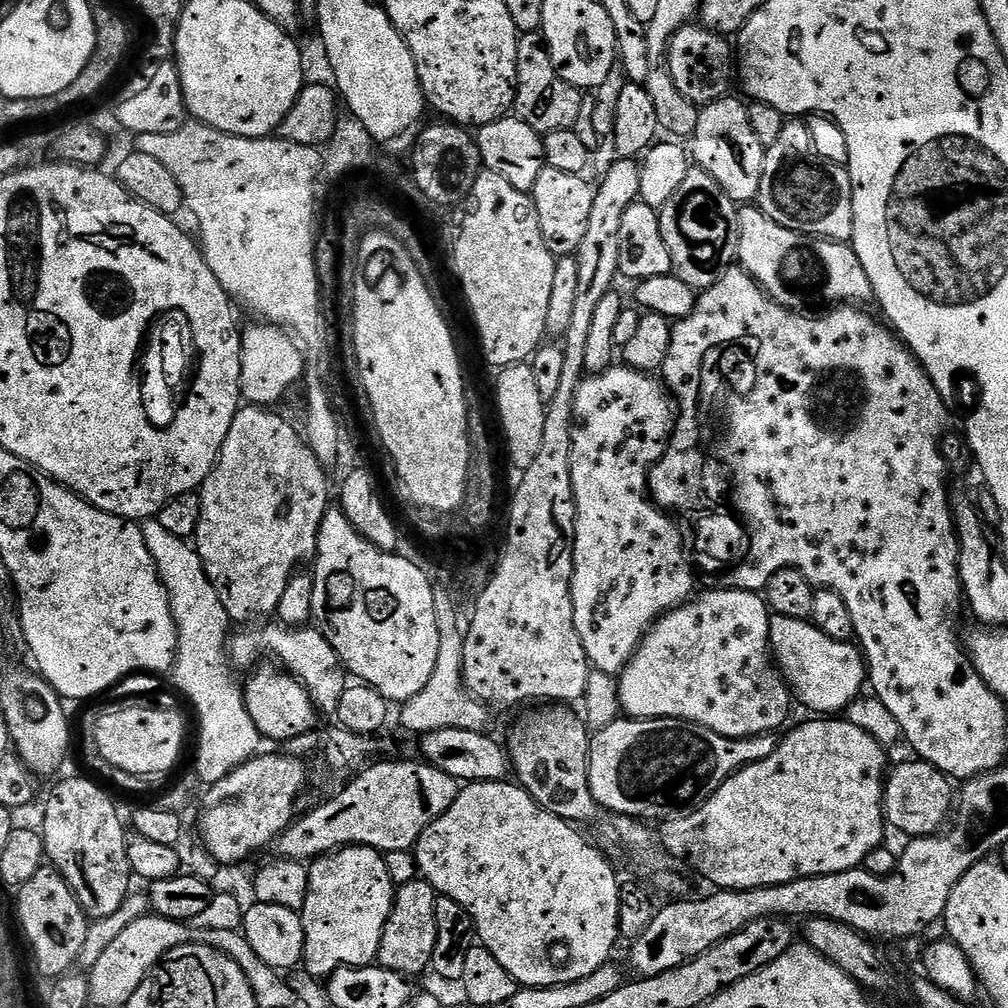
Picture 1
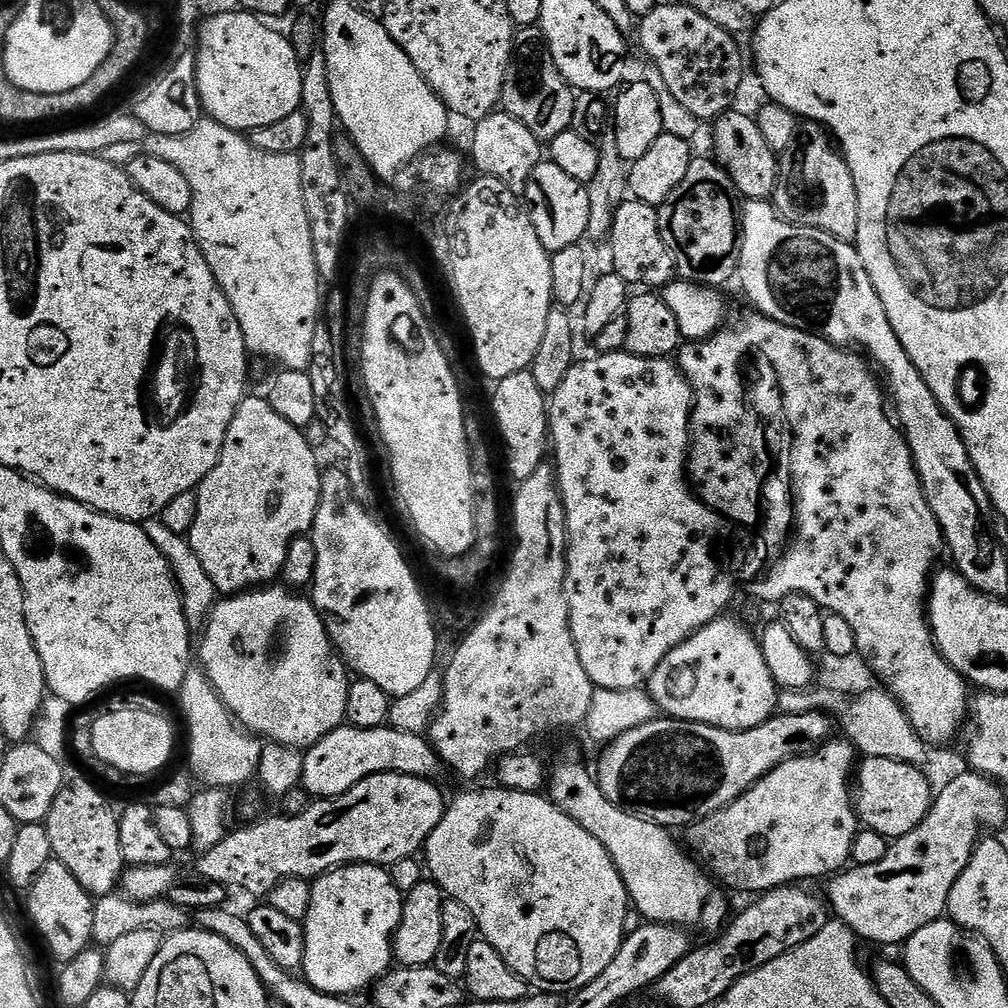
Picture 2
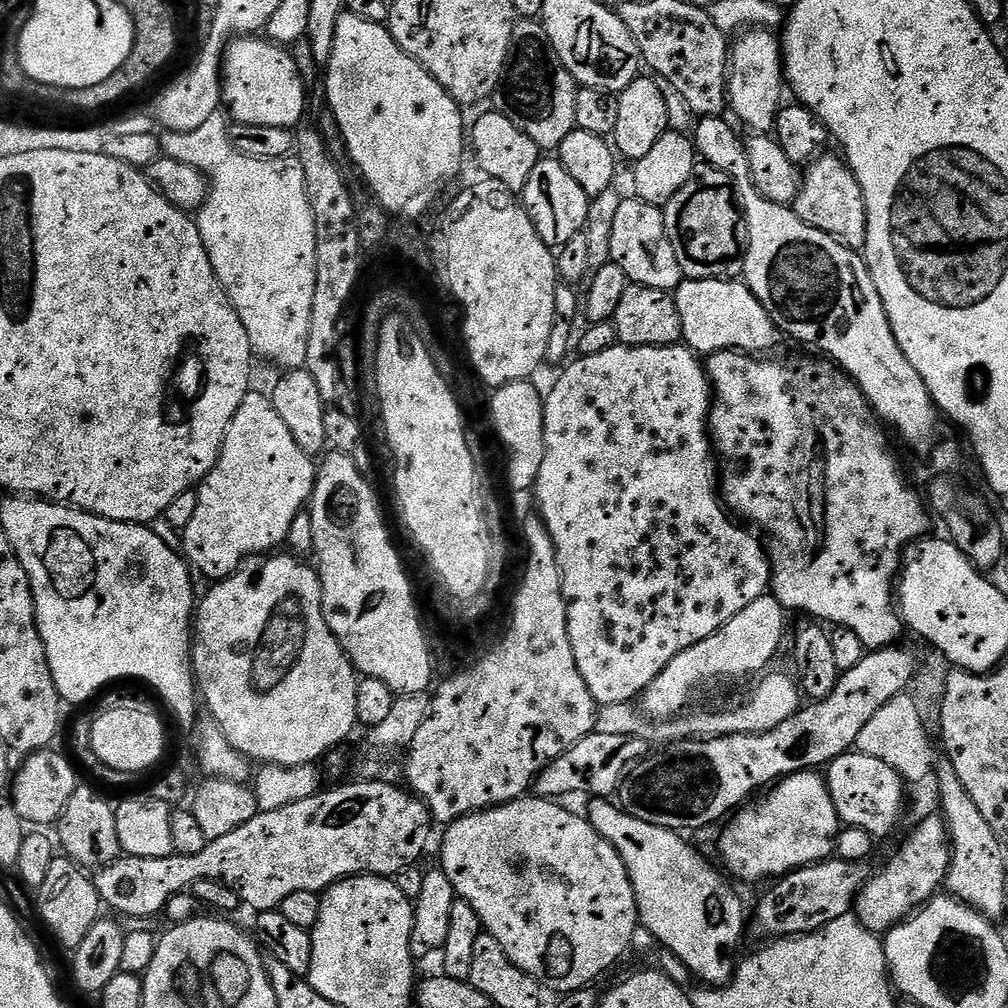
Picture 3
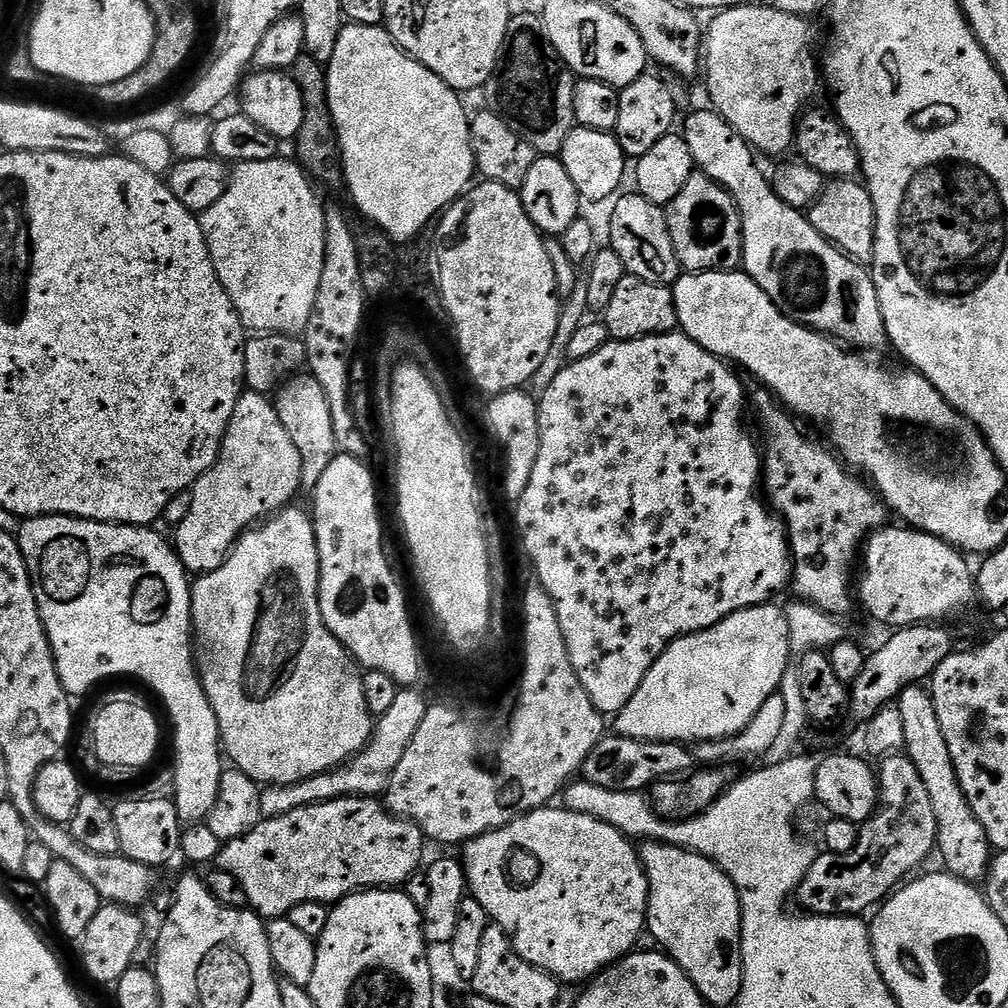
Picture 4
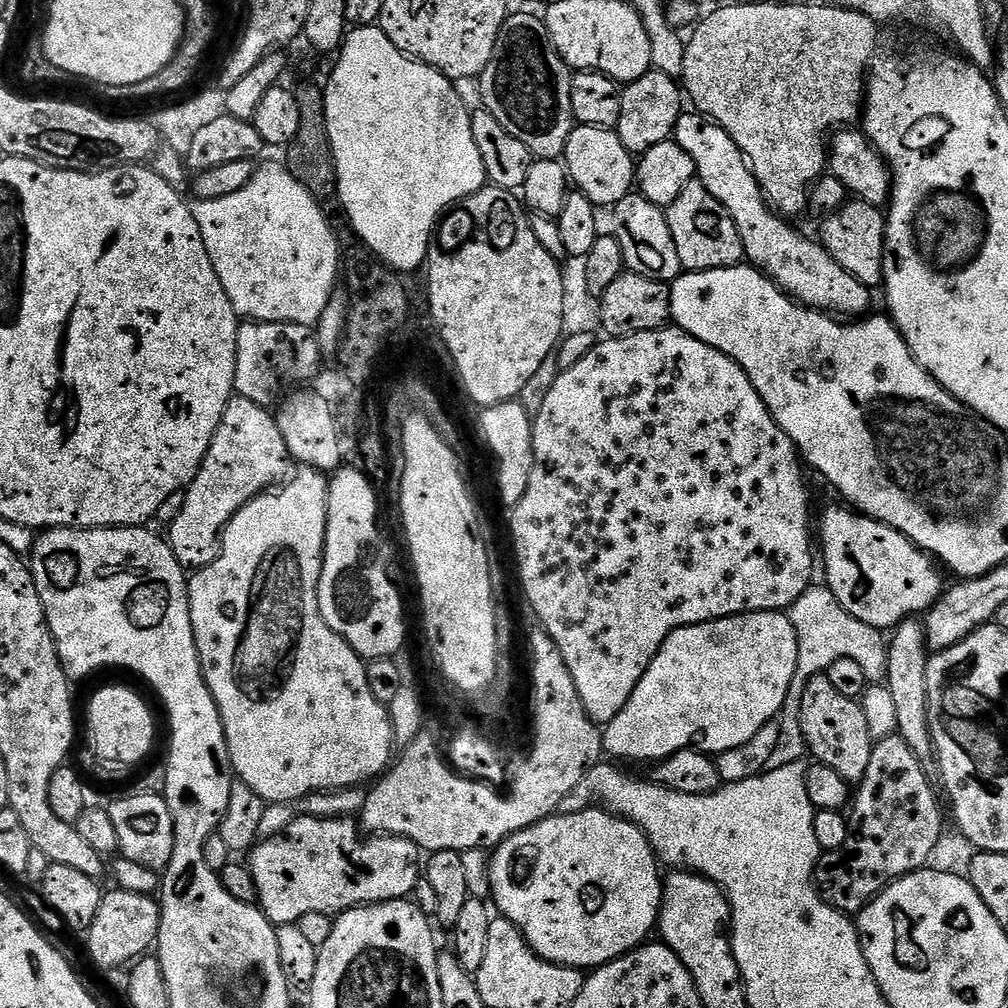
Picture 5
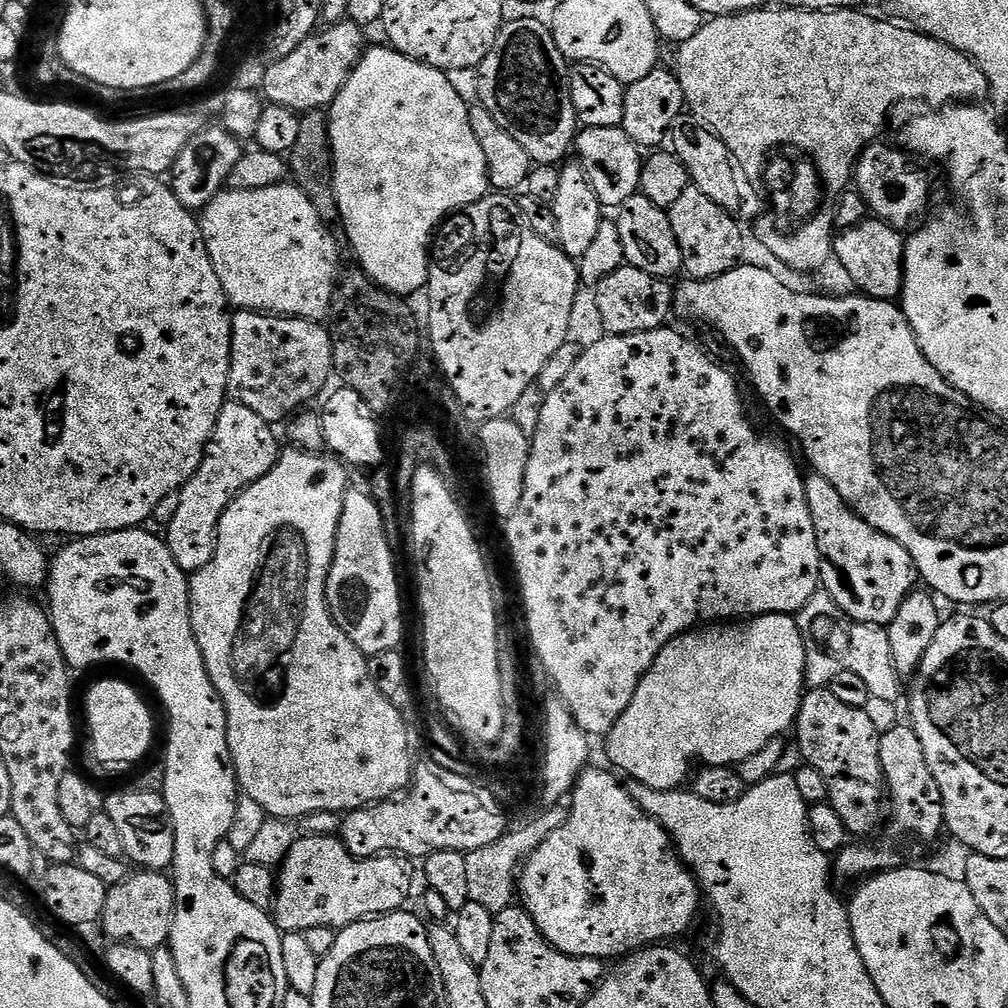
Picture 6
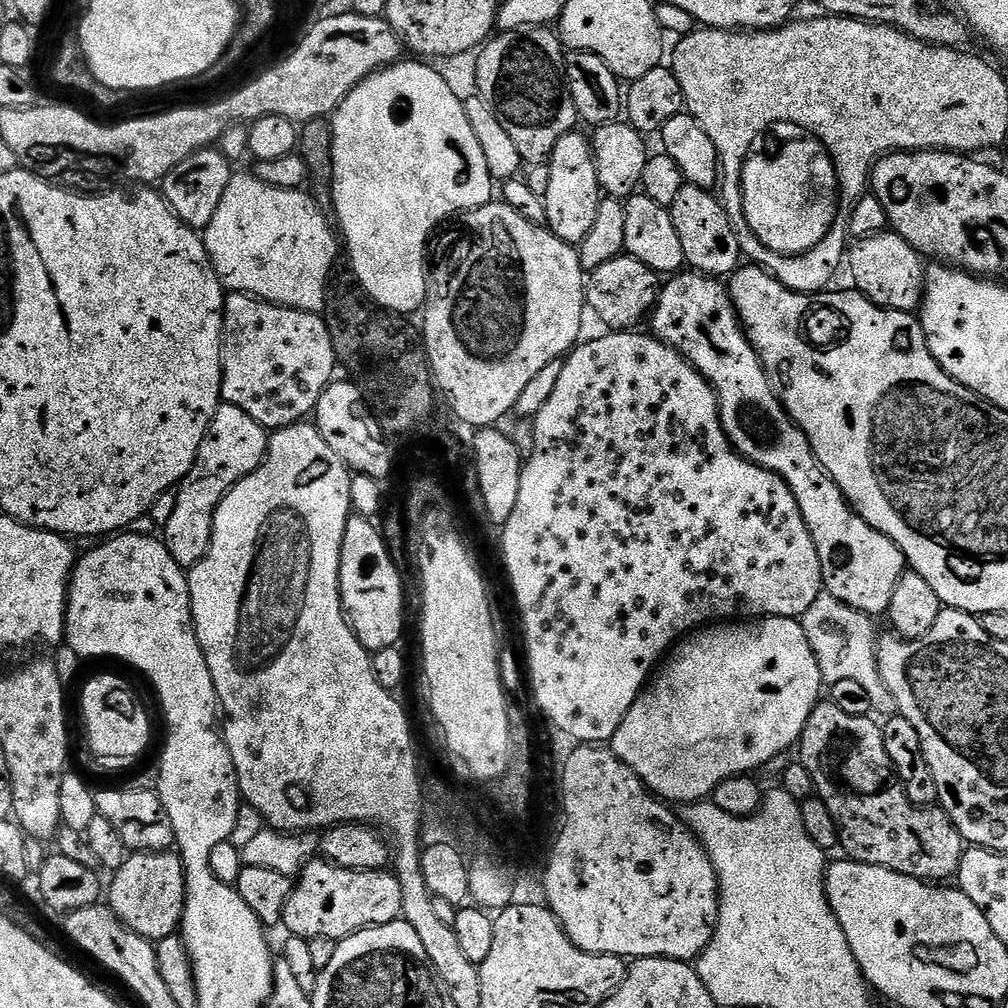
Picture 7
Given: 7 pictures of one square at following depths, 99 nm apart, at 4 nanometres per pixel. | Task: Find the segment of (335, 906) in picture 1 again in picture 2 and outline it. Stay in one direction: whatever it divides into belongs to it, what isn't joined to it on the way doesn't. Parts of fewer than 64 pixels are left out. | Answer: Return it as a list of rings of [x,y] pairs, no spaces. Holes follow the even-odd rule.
[[[346,864],[342,868],[331,868],[311,881],[311,886],[310,910],[302,921],[306,938],[303,979],[327,996],[355,997],[355,992],[371,989],[393,967],[394,937],[402,918],[405,893],[394,886],[388,868],[379,864]]]

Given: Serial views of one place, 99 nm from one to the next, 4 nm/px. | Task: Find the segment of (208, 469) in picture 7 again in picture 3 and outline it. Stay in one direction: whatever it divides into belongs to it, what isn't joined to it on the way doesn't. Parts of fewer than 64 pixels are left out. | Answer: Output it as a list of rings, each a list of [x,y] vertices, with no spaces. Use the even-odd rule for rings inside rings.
[[[249,390],[226,430],[214,470],[210,470],[207,478],[195,489],[198,507],[194,509],[194,518],[190,518],[190,526],[182,529],[182,552],[187,563],[197,573],[200,571],[209,576],[209,581],[219,582],[238,571],[249,558],[279,549],[276,547],[285,543],[294,518],[311,501],[318,471],[312,462],[313,457],[298,446],[271,399],[265,393],[263,396],[256,390]]]

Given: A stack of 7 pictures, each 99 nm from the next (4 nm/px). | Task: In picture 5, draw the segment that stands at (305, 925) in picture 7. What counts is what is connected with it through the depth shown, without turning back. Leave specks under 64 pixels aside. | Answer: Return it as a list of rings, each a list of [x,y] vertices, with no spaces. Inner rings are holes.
[[[296,816],[285,826],[284,832],[278,833],[277,836],[270,837],[269,840],[265,840],[265,838],[261,839],[259,843],[251,849],[248,857],[246,863],[254,876],[254,886],[258,886],[256,904],[273,926],[297,924],[306,914],[326,914],[327,916],[335,918],[342,912],[348,912],[351,908],[362,908],[366,904],[381,904],[387,900],[403,900],[411,897],[413,893],[415,893],[416,884],[422,879],[422,850],[417,844],[401,836],[385,836],[383,834],[368,834],[363,836],[361,825],[352,818],[329,820],[324,816]]]

